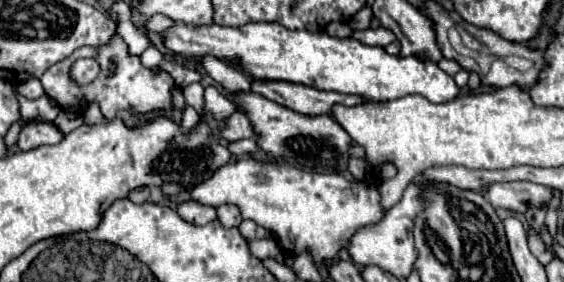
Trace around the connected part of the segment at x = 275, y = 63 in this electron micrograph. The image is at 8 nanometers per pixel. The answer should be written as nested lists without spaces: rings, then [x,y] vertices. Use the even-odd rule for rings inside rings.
[[[175,24],[169,32],[163,32],[163,40],[169,52],[183,56],[191,64],[199,64],[199,56],[203,54],[213,54],[219,60],[225,60],[225,56],[241,56],[245,72],[249,72],[251,80],[289,80],[377,102],[395,100],[405,94],[421,94],[439,104],[441,100],[451,100],[459,94],[455,80],[435,62],[421,60],[417,56],[391,56],[381,46],[367,46],[355,38],[333,38],[327,32],[291,32],[281,24],[245,24],[241,28],[227,28],[219,24]]]

